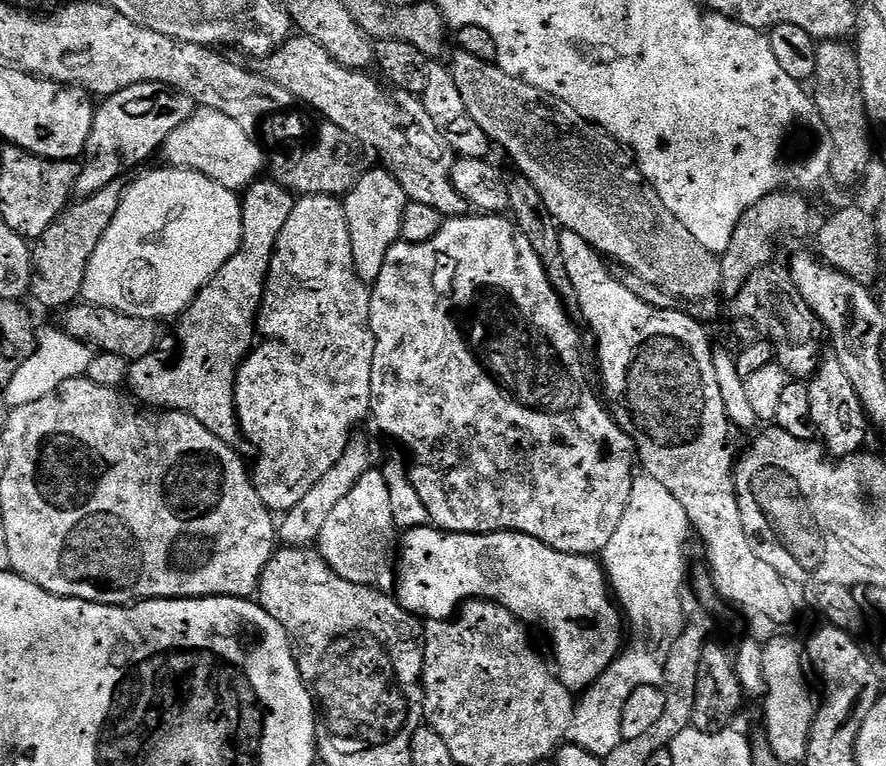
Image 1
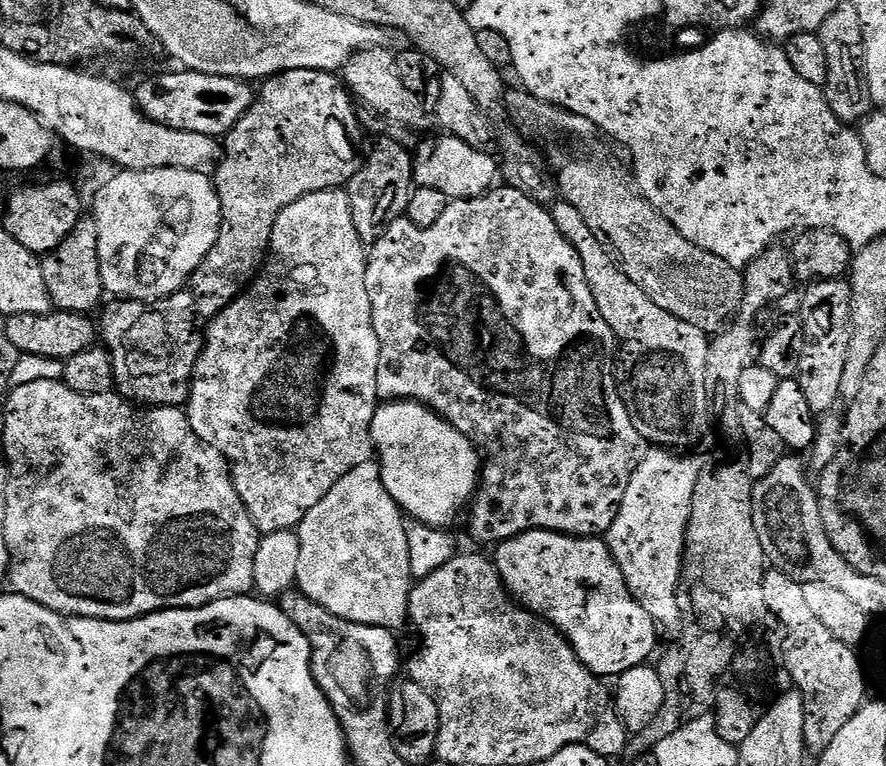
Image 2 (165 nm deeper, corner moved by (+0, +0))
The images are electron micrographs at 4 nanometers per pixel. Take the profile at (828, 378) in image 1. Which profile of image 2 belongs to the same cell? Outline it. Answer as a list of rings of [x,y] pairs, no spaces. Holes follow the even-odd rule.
[[[847,279],[814,280],[807,285],[804,301],[800,304],[798,318],[804,324],[804,349],[802,362],[798,362],[796,379],[802,386],[802,394],[806,394],[806,402],[810,402],[810,410],[817,414],[828,414],[836,403],[841,403],[842,374],[846,371],[846,354],[850,351],[852,337],[852,286]]]

